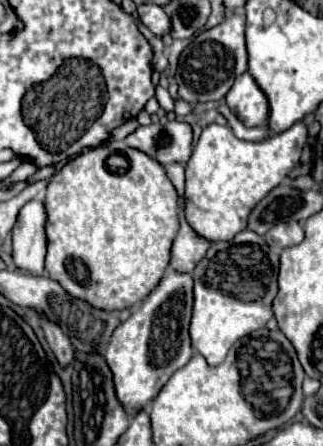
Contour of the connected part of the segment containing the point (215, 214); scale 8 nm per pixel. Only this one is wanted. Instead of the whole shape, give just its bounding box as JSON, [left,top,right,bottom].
[184,121,306,243]

